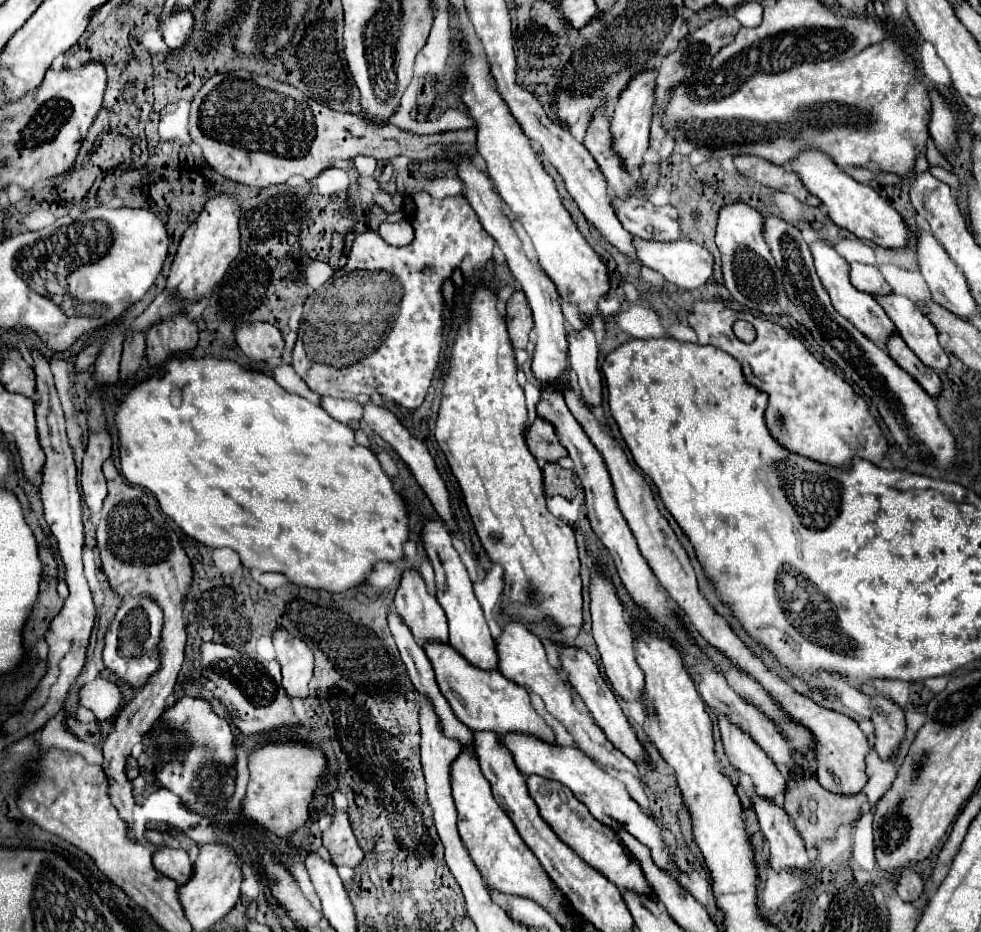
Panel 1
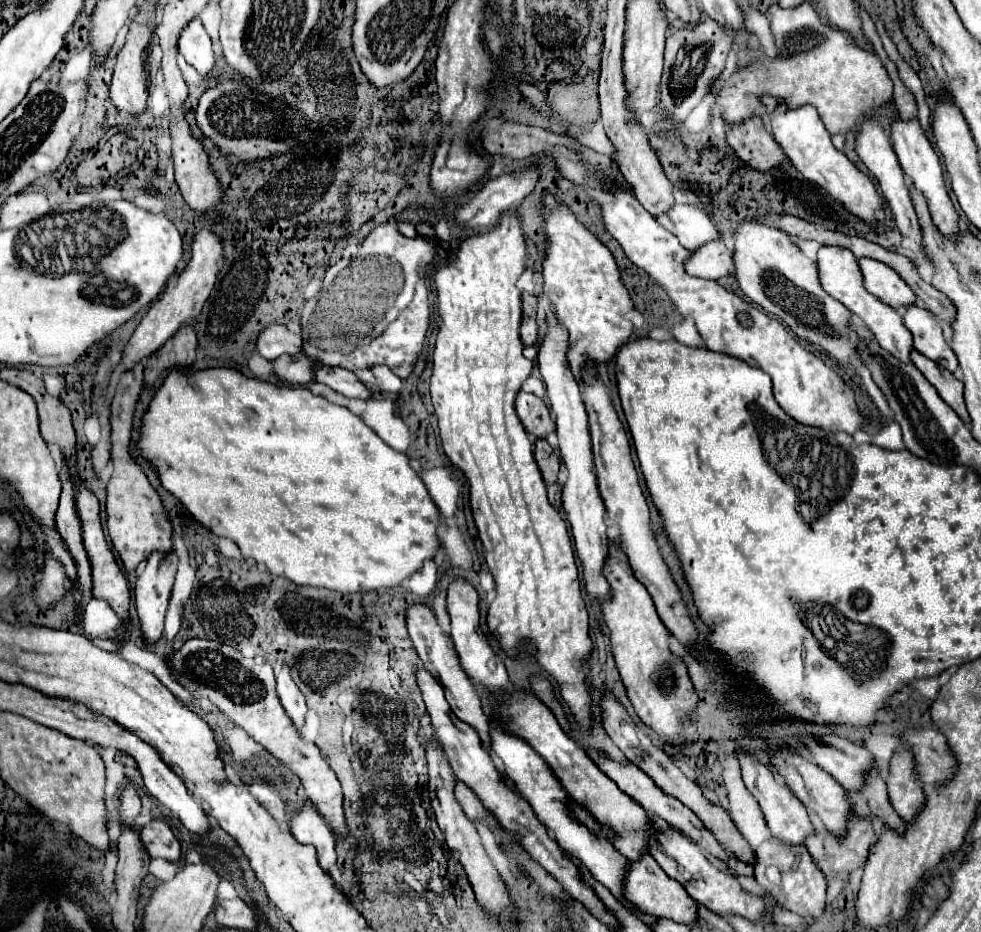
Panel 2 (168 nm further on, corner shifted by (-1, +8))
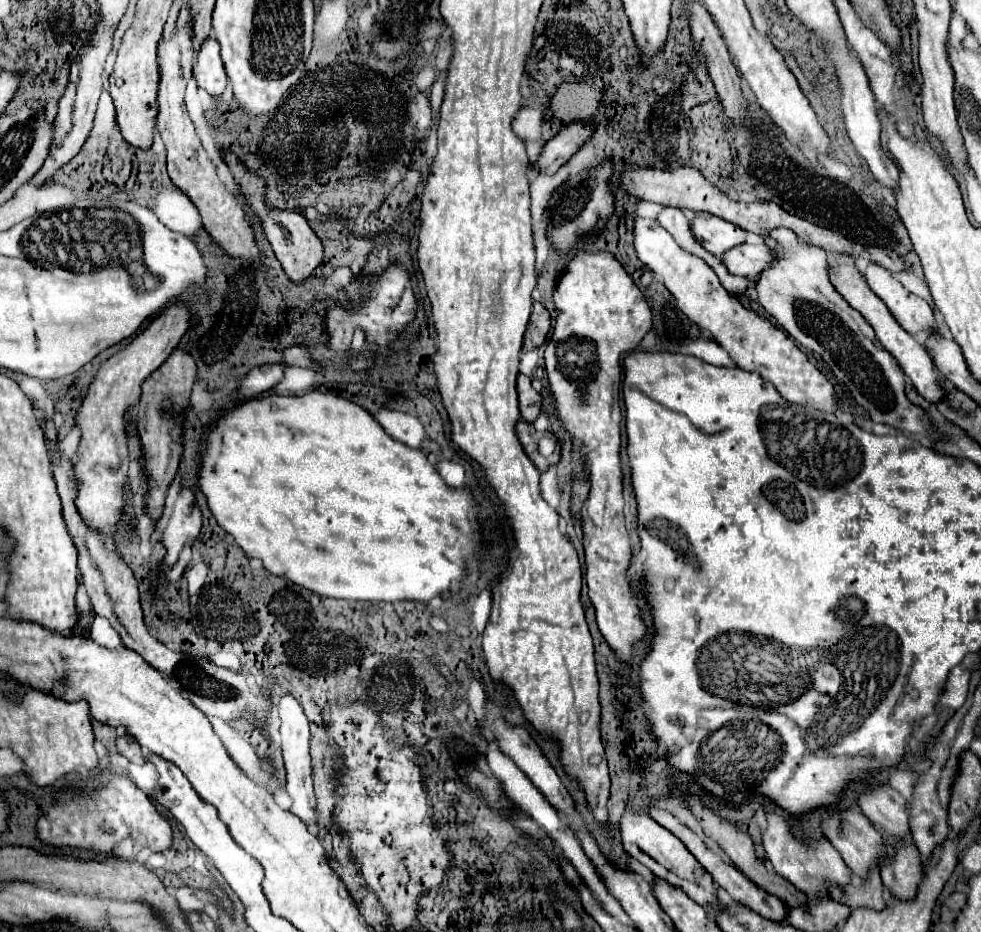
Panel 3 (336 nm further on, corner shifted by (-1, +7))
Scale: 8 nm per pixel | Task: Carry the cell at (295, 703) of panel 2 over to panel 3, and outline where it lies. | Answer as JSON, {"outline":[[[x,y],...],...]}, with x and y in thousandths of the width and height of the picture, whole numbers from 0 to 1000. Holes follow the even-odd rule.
{"outline":[[[290,745],[283,755],[285,764],[285,790],[287,790],[287,809],[290,809],[290,822],[292,822],[292,850],[298,856],[296,871],[304,873],[304,878],[322,893],[324,888],[324,876],[322,876],[322,854],[318,843],[318,822],[316,822],[316,809],[314,809],[314,770],[306,758],[306,753],[298,745]]]}

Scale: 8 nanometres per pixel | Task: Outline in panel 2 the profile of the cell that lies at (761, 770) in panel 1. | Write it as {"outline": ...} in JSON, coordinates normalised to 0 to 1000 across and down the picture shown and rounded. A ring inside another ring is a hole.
{"outline":[[[754,806],[752,814],[754,814],[754,823],[756,823],[758,842],[769,853],[769,857],[775,862],[787,898],[801,905],[801,907],[818,907],[822,902],[822,898],[826,898],[830,894],[830,885],[828,885],[820,864],[813,859],[813,855],[801,842],[791,840],[789,829],[779,819],[775,819],[771,812]]]}

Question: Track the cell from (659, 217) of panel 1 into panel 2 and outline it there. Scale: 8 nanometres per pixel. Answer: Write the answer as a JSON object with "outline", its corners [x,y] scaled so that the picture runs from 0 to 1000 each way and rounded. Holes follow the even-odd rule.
{"outline":[[[687,220],[687,224],[673,231],[671,237],[683,250],[687,250],[701,269],[709,269],[724,259],[736,256],[736,250],[732,248],[724,229],[712,220]]]}

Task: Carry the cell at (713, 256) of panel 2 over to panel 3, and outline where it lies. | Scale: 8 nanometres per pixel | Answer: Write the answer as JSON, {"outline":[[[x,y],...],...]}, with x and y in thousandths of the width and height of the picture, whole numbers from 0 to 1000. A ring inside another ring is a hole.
{"outline":[[[754,262],[736,275],[740,290],[744,294],[758,296],[758,298],[765,298],[765,296],[771,298],[771,294],[775,294],[785,279],[787,279],[787,270],[781,262],[775,262],[775,264]]]}

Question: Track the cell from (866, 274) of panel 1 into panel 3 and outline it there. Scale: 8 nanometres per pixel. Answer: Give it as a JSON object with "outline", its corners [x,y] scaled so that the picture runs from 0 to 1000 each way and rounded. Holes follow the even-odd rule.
{"outline":[[[885,283],[885,288],[881,290],[881,298],[889,313],[905,328],[907,337],[924,356],[948,358],[950,354],[954,354],[948,326],[926,313],[903,288],[895,283]]]}

